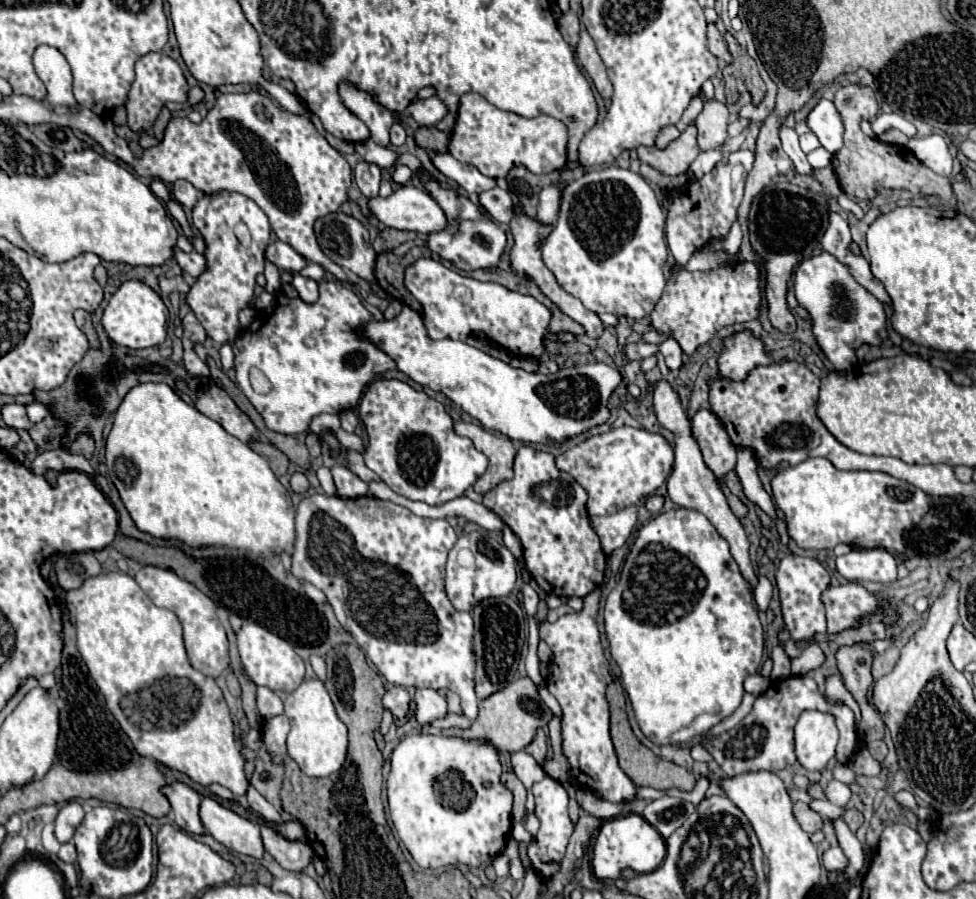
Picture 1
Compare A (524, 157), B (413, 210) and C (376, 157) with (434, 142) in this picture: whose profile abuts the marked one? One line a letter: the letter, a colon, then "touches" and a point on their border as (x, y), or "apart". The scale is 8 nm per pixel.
A: touches (448, 141)
B: apart
C: apart

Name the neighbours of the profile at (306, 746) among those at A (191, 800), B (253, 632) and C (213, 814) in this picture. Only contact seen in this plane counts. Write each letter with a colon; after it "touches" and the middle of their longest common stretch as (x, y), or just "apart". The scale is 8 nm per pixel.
A: apart
B: touches (295, 688)
C: apart

